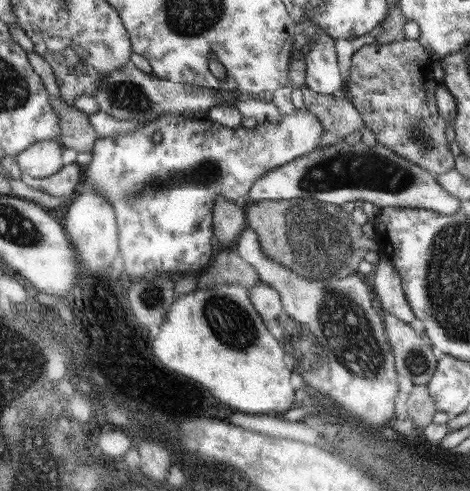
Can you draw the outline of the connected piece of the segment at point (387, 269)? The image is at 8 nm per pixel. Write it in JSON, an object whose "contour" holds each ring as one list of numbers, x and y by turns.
{"contour":[[381,248,377,252,383,255,383,259,375,264,376,273,374,273,372,288,376,291,376,298,382,304,382,311,408,323,418,333,424,333,425,323,422,320,418,321,412,312,404,296,400,274,393,266,391,258,383,253]]}

